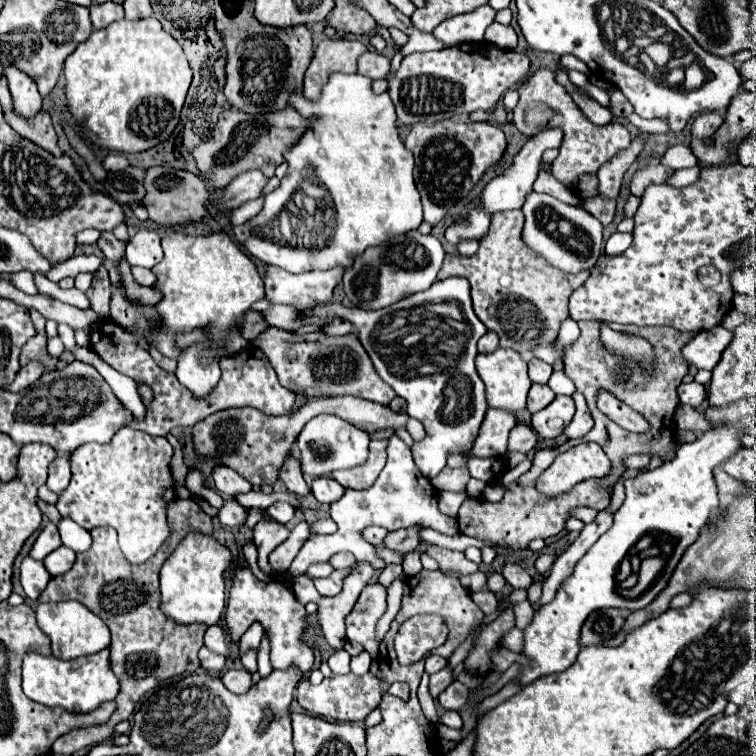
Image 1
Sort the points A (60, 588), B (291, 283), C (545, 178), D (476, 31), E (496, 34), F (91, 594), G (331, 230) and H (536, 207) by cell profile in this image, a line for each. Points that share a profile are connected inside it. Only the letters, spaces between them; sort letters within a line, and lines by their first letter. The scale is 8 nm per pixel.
A F
B
C
D
E
G
H

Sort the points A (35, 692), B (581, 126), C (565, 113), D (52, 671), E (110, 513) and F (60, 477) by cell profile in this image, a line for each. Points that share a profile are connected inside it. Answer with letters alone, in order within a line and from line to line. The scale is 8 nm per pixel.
A D
B C
E
F

